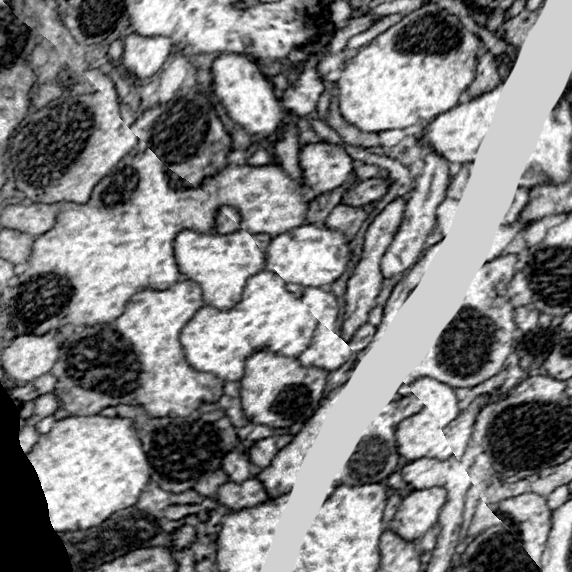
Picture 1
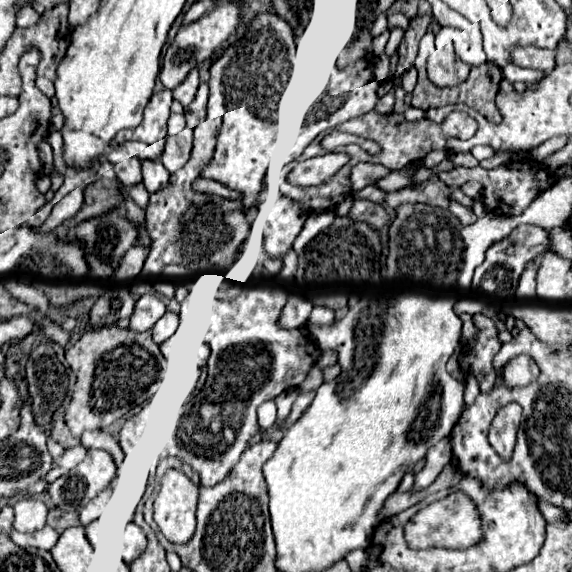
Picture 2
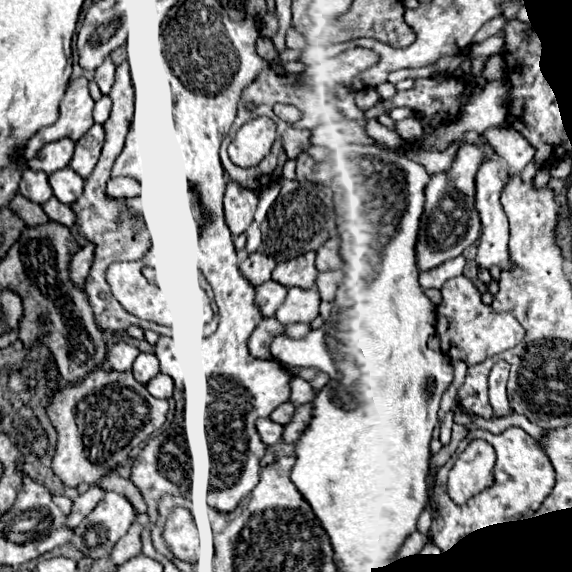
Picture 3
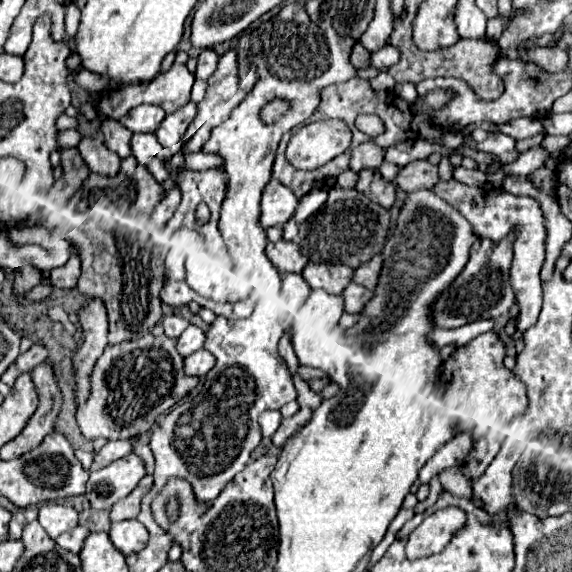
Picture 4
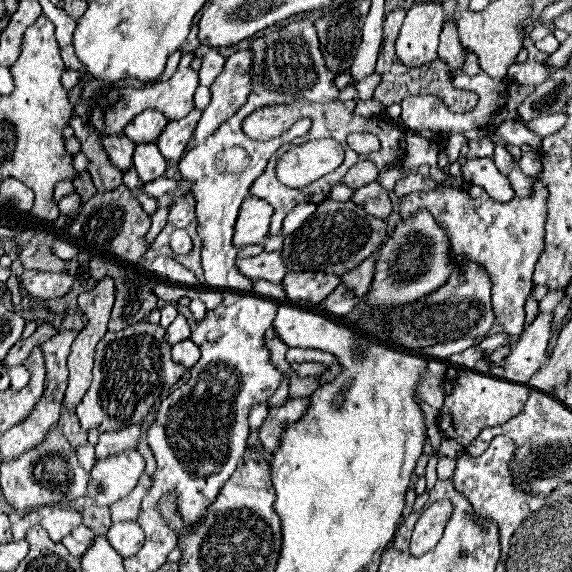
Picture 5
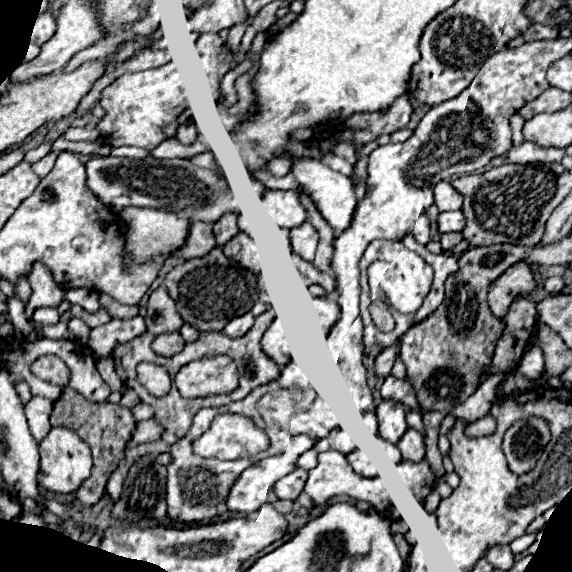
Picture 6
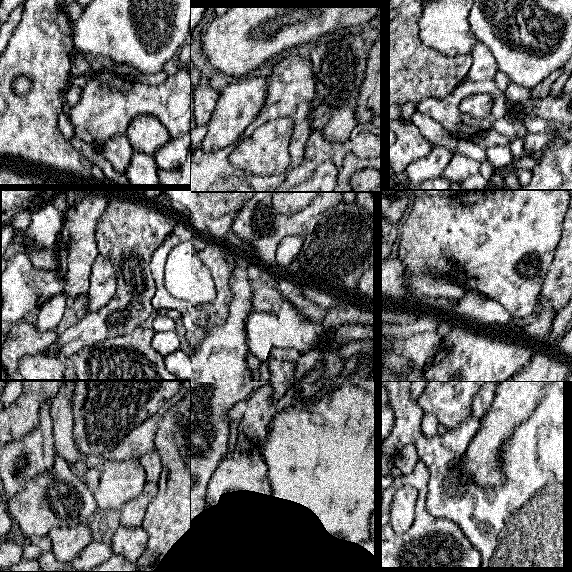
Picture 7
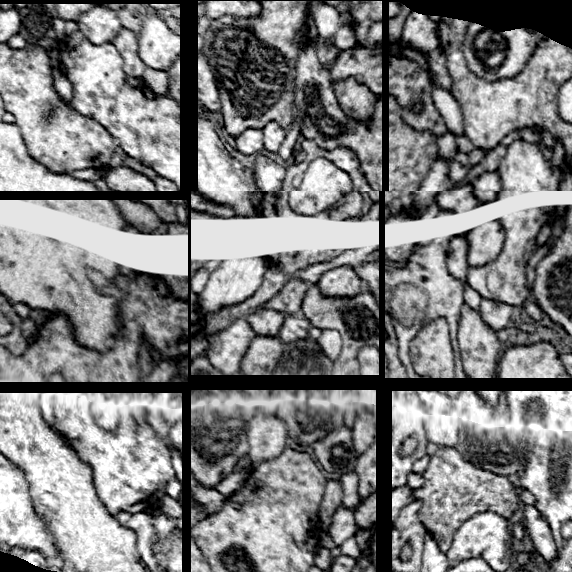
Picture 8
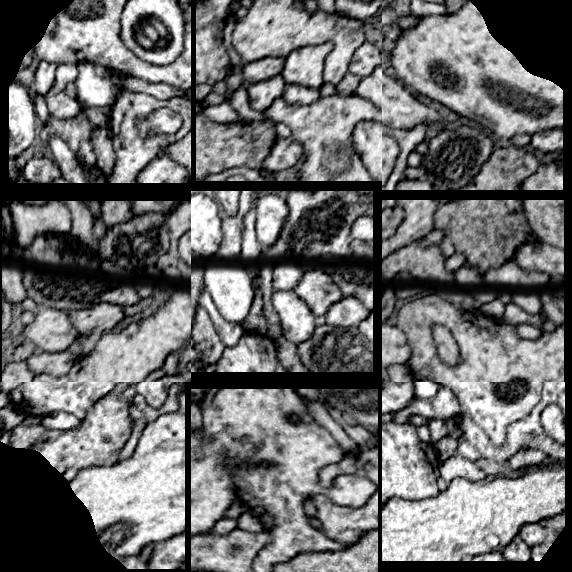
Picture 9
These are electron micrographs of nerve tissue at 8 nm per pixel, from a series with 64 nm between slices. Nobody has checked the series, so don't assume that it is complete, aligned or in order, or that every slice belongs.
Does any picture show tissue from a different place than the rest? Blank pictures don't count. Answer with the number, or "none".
1

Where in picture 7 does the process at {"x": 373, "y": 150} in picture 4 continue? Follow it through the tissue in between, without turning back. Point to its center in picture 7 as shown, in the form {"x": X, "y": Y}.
{"x": 368, "y": 180}

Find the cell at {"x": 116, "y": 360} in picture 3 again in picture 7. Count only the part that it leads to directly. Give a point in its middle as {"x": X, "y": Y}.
{"x": 164, "y": 324}

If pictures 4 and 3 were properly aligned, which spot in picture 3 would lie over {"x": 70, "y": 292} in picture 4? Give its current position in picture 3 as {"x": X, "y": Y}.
{"x": 15, "y": 348}

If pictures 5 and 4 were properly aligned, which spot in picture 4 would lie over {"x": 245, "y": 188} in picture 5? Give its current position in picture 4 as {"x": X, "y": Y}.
{"x": 262, "y": 172}

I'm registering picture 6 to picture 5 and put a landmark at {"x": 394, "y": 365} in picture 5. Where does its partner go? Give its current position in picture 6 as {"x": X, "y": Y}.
{"x": 253, "y": 129}

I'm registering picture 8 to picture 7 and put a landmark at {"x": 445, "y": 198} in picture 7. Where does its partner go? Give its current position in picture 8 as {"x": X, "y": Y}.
{"x": 320, "y": 509}

